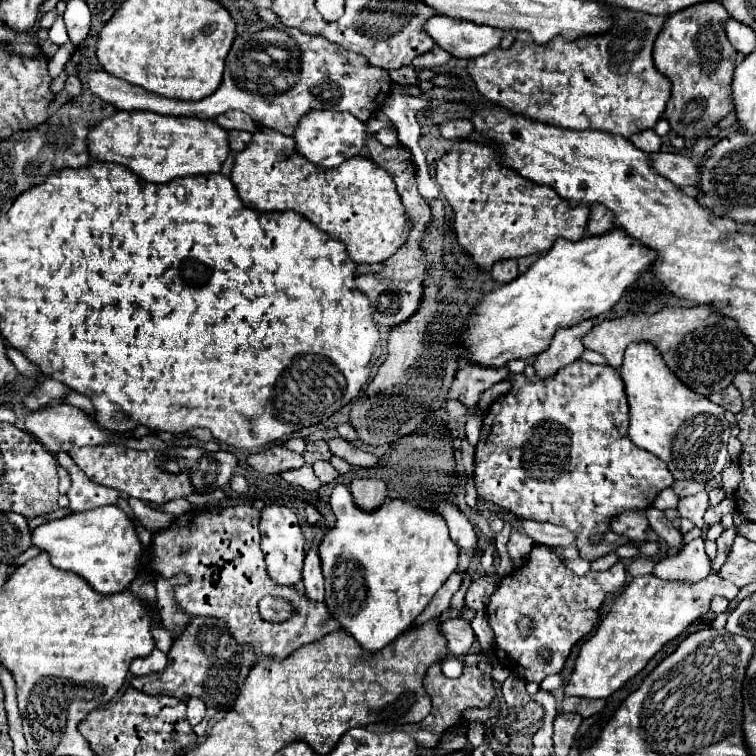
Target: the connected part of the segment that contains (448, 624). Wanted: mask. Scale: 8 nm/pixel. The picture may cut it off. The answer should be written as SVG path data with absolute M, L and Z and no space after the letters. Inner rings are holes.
M460 618L444 620L440 624L440 634L446 638L446 648L450 656L462 656L468 654L470 644L474 642L474 630L470 622L464 622Z

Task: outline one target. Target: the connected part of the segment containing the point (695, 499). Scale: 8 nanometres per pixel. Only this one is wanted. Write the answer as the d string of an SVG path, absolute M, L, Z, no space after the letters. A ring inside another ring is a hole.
M698 492L694 496L680 498L680 502L678 502L680 518L692 520L702 530L706 528L706 524L704 524L704 512L706 512L706 508L708 508L708 494L706 492Z

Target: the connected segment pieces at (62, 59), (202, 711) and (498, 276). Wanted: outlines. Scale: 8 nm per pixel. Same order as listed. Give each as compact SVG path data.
M66 42L64 46L60 46L60 50L52 56L52 60L48 62L48 74L52 74L52 78L58 78L60 74L62 74L62 70L64 70L64 64L70 60L70 52L74 52L76 48L70 44L70 42Z
M196 698L188 700L186 704L188 704L188 724L196 726L206 716L206 706L202 700L196 700Z
M516 260L498 262L498 264L492 266L492 270L490 270L490 276L492 276L498 284L508 284L508 282L512 282L518 274L520 274L520 272L518 272Z

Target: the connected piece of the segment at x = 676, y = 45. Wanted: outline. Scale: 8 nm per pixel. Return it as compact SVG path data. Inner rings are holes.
M720 2L694 4L668 16L654 42L654 66L672 84L672 96L664 110L664 118L672 132L686 140L706 136L714 124L732 112L730 84L736 50L722 28L722 22L728 18Z

